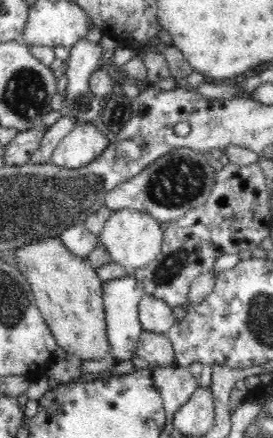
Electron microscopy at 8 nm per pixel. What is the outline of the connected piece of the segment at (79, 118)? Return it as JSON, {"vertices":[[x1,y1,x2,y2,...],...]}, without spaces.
{"vertices":[[78,40,70,48,66,60,67,87,61,105,61,115,74,116,77,125,97,123,100,119,103,100,90,91,90,76,100,67,102,47,97,42]]}

